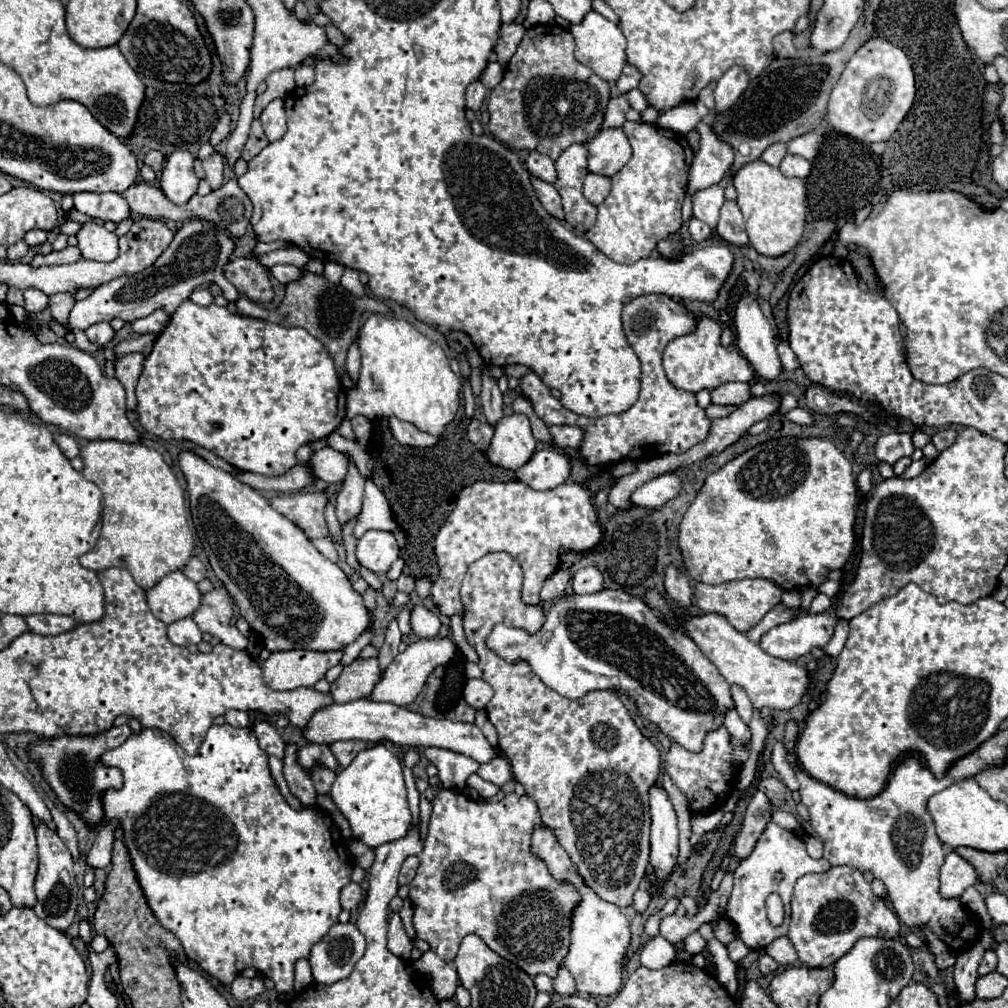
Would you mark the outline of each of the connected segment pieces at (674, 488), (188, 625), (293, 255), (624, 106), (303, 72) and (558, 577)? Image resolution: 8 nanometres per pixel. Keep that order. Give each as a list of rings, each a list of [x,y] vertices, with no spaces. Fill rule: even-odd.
[[[666,473],[638,487],[632,495],[632,503],[636,507],[648,507],[648,509],[662,507],[664,503],[674,499],[680,493],[680,489],[682,489],[682,479],[674,473]]]
[[[186,617],[168,625],[168,639],[174,645],[198,645],[202,641],[202,631],[190,617]]]
[[[293,246],[290,247],[290,249],[278,249],[278,251],[272,251],[272,253],[260,255],[258,259],[260,259],[262,265],[266,265],[268,269],[278,264],[288,264],[303,268],[309,261],[310,257],[300,248]]]
[[[620,95],[620,97],[612,99],[610,105],[608,105],[608,111],[606,111],[602,129],[622,127],[624,121],[626,121],[626,111],[628,111],[628,109],[630,109],[630,103],[628,103],[628,97],[626,97],[626,95]]]
[[[304,65],[296,69],[296,85],[298,87],[308,87],[314,83],[314,67],[312,65]]]
[[[558,569],[552,577],[548,577],[548,581],[544,583],[544,587],[540,591],[542,601],[554,601],[554,599],[562,597],[570,585],[570,577],[572,577],[570,569]]]

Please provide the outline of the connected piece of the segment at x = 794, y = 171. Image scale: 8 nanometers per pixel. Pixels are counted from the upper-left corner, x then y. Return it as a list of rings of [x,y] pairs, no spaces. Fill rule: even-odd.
[[[786,155],[780,163],[780,171],[786,175],[786,177],[796,177],[796,179],[802,179],[804,185],[806,185],[806,179],[808,173],[810,173],[810,161],[806,161],[804,157],[798,157],[798,155]]]

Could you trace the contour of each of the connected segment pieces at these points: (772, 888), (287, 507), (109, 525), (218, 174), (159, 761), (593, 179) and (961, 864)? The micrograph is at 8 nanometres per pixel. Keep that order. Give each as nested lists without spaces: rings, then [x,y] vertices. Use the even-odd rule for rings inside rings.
[[[768,823],[764,833],[760,835],[754,851],[742,859],[734,871],[734,889],[730,893],[728,905],[724,909],[724,917],[728,921],[734,923],[738,939],[744,941],[746,947],[750,949],[764,949],[768,947],[776,937],[782,937],[788,933],[788,925],[790,925],[790,899],[792,899],[792,889],[794,883],[798,881],[798,877],[806,875],[806,873],[824,873],[826,869],[830,869],[830,863],[822,857],[822,859],[812,859],[806,853],[806,845],[800,837],[796,837],[794,833],[778,827],[776,823]],[[780,871],[784,873],[782,881],[774,879],[774,873]],[[770,893],[778,893],[784,901],[786,907],[786,917],[784,923],[780,927],[772,927],[768,923],[766,917],[766,907],[764,901]]]
[[[328,489],[326,493],[298,491],[292,495],[274,497],[270,505],[292,523],[296,523],[310,539],[320,539],[328,537],[328,527],[324,525],[324,507],[332,493],[334,489]]]
[[[90,441],[80,457],[84,461],[84,477],[96,483],[104,493],[104,511],[102,511],[102,531],[92,551],[80,557],[80,563],[92,571],[104,571],[110,567],[124,567],[132,573],[134,581],[142,589],[152,589],[164,575],[184,569],[194,551],[192,533],[186,519],[184,490],[178,485],[176,475],[166,465],[162,455],[156,449],[150,449],[142,443],[122,443],[122,441]]]
[[[212,153],[202,161],[204,171],[206,171],[206,181],[210,183],[212,189],[218,189],[222,185],[222,171],[224,171],[224,161],[220,153]]]
[[[228,723],[212,725],[196,755],[186,755],[184,749],[170,735],[162,733],[161,730],[143,728],[138,735],[132,735],[120,747],[104,753],[102,761],[110,767],[120,767],[124,773],[124,787],[118,791],[110,789],[102,797],[104,815],[106,815],[104,819],[106,821],[110,821],[114,817],[120,819],[120,827],[124,831],[124,841],[130,851],[142,891],[146,893],[148,905],[152,907],[152,911],[160,919],[160,923],[180,939],[186,957],[192,959],[210,977],[214,977],[220,985],[230,985],[240,971],[244,971],[246,967],[254,967],[256,971],[264,973],[266,977],[270,977],[276,983],[278,993],[288,993],[288,997],[294,999],[294,965],[298,959],[308,959],[312,945],[318,943],[334,923],[338,923],[338,915],[342,911],[338,895],[340,895],[340,889],[350,883],[350,875],[352,875],[352,867],[354,867],[352,859],[348,855],[346,841],[342,839],[332,817],[318,807],[314,809],[310,805],[302,805],[302,809],[298,811],[286,803],[286,799],[278,791],[274,777],[270,773],[268,755],[258,747],[258,739],[250,727],[240,729],[240,727],[232,727]]]
[[[588,173],[586,175],[586,181],[584,181],[584,197],[594,203],[594,205],[600,205],[608,193],[610,193],[610,177],[606,175],[598,175],[598,173]]]
[[[950,851],[940,869],[940,895],[944,899],[960,899],[960,895],[974,883],[976,883],[974,867],[956,851]]]

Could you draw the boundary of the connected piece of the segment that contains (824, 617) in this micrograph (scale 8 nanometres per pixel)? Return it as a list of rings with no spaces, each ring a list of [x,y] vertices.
[[[832,611],[820,615],[800,615],[790,623],[778,625],[760,637],[760,647],[788,661],[796,661],[798,657],[810,653],[814,647],[824,647],[836,625],[836,615]]]

